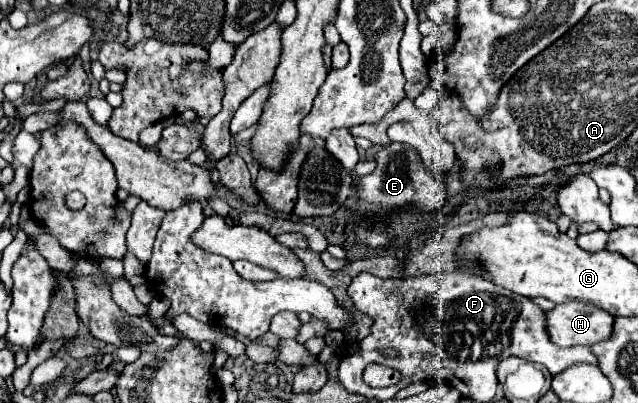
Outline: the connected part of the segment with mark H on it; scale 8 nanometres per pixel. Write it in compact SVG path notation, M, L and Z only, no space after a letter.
M568 302L548 312L548 334L554 344L594 346L612 336L614 318L588 302Z

